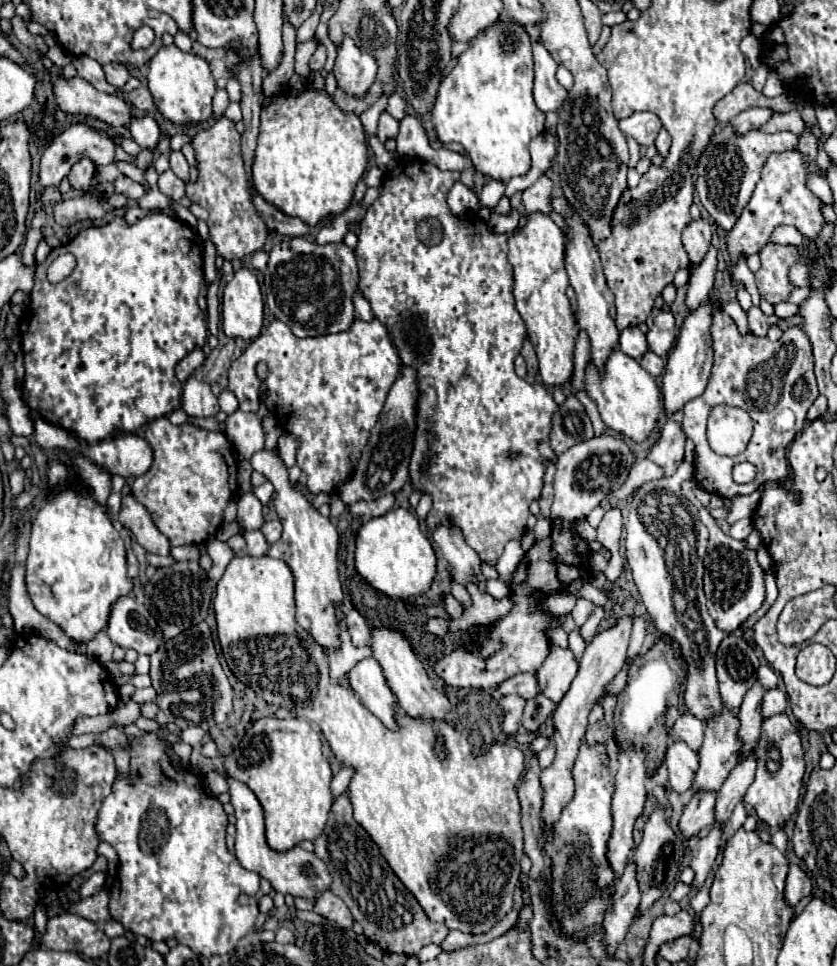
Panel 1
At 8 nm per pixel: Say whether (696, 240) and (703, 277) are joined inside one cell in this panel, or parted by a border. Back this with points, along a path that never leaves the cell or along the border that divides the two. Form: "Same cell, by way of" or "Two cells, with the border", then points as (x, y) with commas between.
Two cells, with the border (691, 275), (703, 262), (711, 244)

